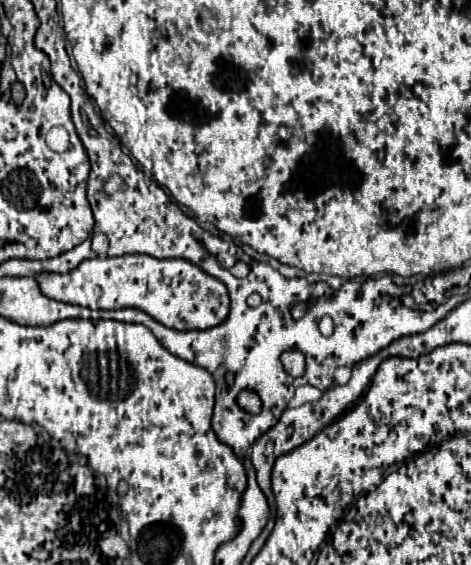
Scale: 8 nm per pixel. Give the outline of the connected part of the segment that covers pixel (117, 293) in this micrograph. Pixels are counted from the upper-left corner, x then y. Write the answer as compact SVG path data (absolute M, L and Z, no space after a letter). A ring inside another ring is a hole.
M150 255L96 257L82 261L70 273L42 273L36 279L42 293L56 301L110 311L132 307L172 329L210 329L210 325L218 325L218 321L226 317L226 309L230 309L226 287L214 281L214 277L206 277L202 269L186 259L154 259Z

